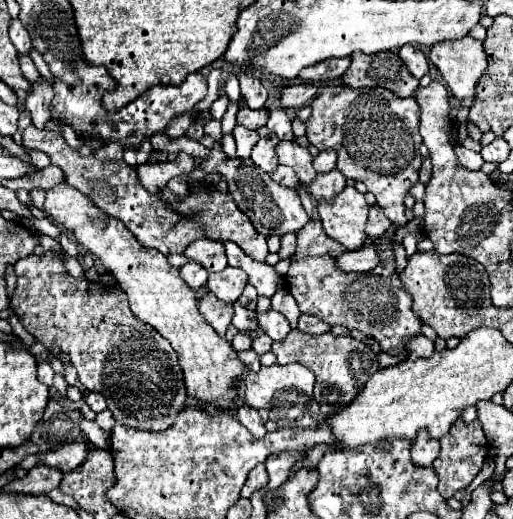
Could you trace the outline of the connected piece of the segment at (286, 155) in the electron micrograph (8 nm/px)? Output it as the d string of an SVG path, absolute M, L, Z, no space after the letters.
M279 141L277 157L279 157L279 163L289 165L297 173L299 181L309 185L317 177L309 149L301 147L297 141Z

